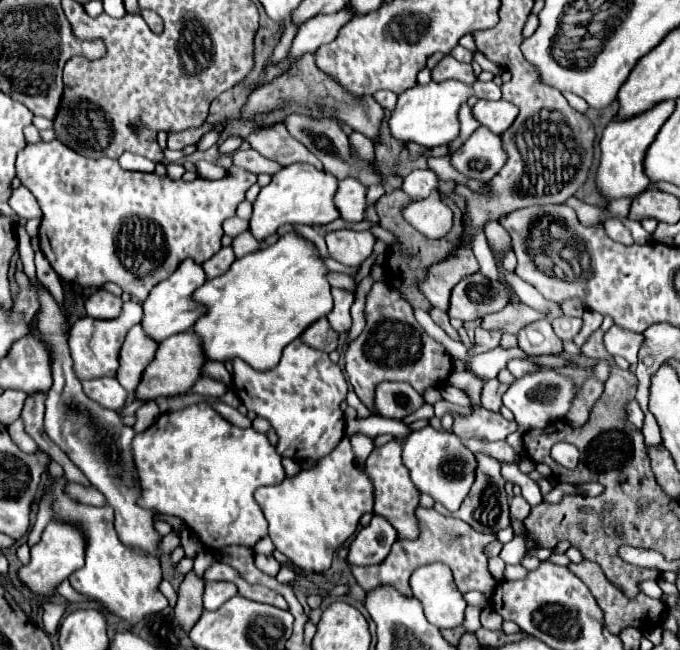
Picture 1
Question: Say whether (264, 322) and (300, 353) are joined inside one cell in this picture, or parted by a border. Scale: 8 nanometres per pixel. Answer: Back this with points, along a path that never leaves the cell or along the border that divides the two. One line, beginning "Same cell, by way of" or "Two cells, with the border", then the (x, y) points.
Two cells, with the border (232, 361), (234, 359), (241, 359), (242, 363), (249, 364), (251, 368), (254, 368), (254, 371), (269, 371), (279, 363), (282, 351), (299, 337)

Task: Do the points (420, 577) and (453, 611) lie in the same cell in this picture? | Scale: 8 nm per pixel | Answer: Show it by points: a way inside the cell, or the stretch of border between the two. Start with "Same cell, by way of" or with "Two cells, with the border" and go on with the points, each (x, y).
Same cell, by way of (437, 598)

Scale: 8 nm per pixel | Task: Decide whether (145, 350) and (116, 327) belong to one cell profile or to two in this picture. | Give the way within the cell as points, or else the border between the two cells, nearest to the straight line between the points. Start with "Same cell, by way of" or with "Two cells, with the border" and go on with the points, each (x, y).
Two cells, with the border (115, 377), (117, 368), (119, 368), (119, 352), (125, 341), (125, 336), (134, 325), (140, 324)

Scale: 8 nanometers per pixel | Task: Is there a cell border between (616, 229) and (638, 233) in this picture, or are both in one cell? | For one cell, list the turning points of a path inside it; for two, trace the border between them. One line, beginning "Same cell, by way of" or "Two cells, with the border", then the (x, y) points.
Two cells, with the border (617, 218), (621, 220), (625, 224), (625, 226), (629, 228), (629, 230), (632, 231), (631, 234), (632, 238), (634, 239), (634, 243)

